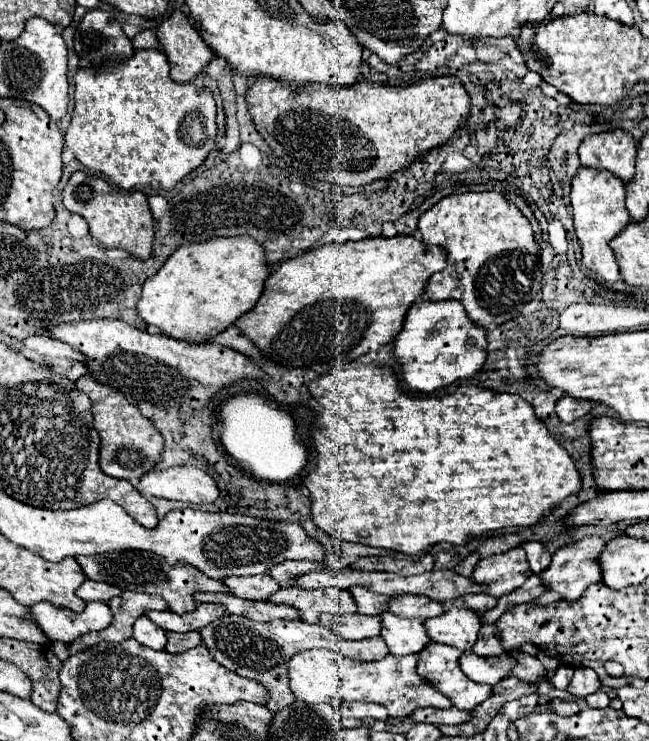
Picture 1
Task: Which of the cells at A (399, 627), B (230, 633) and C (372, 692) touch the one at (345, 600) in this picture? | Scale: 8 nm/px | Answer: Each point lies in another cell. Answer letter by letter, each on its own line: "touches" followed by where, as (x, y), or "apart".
A: apart
B: touches (307, 622)
C: apart

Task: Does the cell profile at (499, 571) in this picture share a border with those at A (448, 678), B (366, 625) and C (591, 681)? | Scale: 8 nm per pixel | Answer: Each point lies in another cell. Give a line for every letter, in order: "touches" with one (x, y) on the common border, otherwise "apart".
A: apart
B: apart
C: apart

